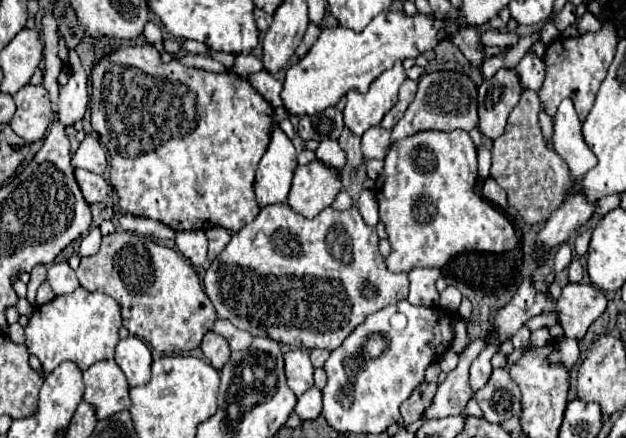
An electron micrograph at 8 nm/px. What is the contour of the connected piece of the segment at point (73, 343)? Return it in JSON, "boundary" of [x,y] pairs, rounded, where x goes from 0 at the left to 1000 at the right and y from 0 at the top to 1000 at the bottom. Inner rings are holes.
{"boundary":[[[125,655],[118,669],[86,678],[80,692],[64,696],[54,710],[48,737],[42,742],[42,792],[64,820],[73,852],[86,847],[86,838],[105,820],[118,820],[134,847],[144,829],[176,820],[176,811],[182,811],[182,792],[192,779],[192,747],[195,724],[182,683],[166,669],[144,669],[134,655]]]}

